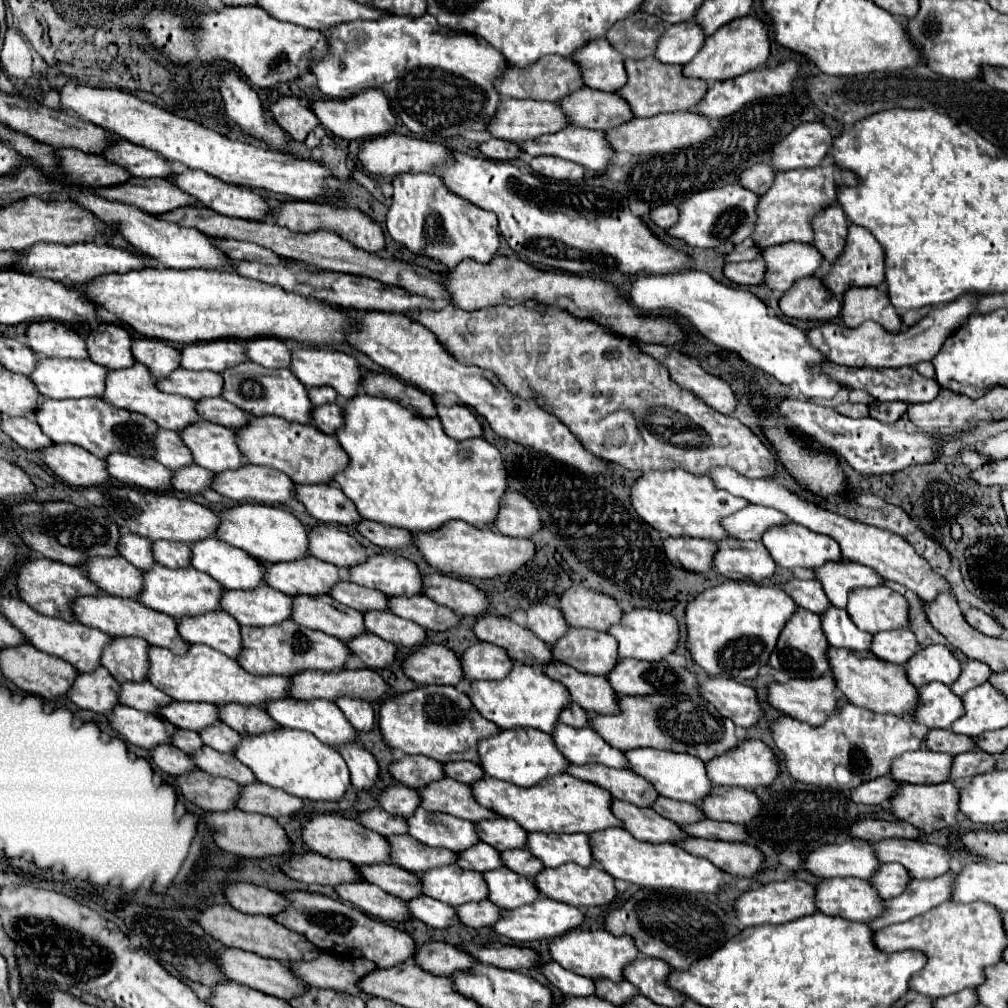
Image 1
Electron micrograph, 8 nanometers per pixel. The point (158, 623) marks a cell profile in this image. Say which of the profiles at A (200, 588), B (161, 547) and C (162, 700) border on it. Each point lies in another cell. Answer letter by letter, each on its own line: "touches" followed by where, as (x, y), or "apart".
A: touches (156, 610)
B: apart
C: apart

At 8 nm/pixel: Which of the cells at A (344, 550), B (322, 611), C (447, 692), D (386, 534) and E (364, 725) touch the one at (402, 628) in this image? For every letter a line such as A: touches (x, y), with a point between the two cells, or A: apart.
A: apart
B: touches (363, 623)
C: apart
D: apart
E: apart

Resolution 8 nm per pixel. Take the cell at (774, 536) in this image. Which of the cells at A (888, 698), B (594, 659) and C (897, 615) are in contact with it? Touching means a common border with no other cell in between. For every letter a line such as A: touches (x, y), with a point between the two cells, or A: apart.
A: apart
B: apart
C: apart

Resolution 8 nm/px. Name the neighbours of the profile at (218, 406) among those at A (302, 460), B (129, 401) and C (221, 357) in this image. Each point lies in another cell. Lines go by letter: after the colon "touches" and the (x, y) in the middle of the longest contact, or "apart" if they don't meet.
A: touches (245, 425)
B: touches (198, 411)
C: apart

